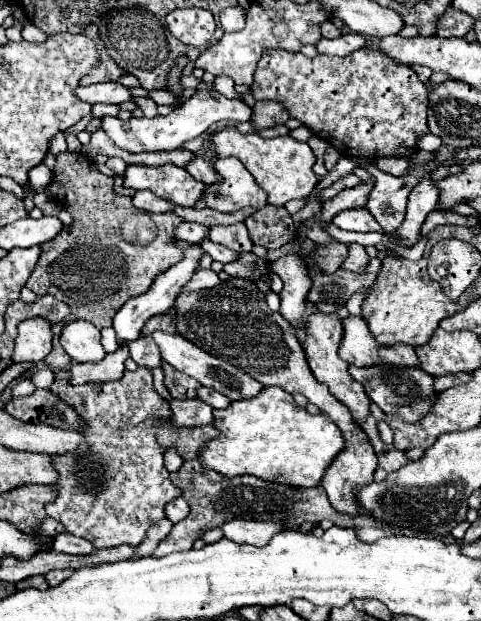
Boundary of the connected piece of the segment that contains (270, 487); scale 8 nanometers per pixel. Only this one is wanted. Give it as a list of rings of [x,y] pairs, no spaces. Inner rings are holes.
[[[200,451],[194,459],[184,461],[184,465],[176,473],[170,475],[172,483],[182,489],[182,497],[190,505],[190,515],[186,519],[182,519],[180,523],[176,523],[174,531],[166,539],[160,541],[160,545],[156,547],[156,557],[164,557],[164,555],[170,555],[176,551],[190,551],[196,537],[202,537],[202,533],[208,529],[220,527],[228,519],[274,521],[274,523],[280,523],[284,529],[298,527],[306,521],[320,523],[322,519],[330,519],[338,527],[356,527],[358,537],[362,541],[378,541],[378,539],[388,537],[392,533],[402,535],[400,529],[386,527],[384,523],[374,523],[374,519],[370,519],[370,515],[366,515],[366,513],[348,517],[348,515],[334,511],[334,507],[328,501],[326,491],[320,485],[300,489],[300,487],[290,487],[290,485],[282,485],[282,483],[270,483],[270,481],[258,479],[254,475],[240,475],[240,477],[228,479],[226,475],[222,475],[218,471],[202,467],[198,457],[200,457]],[[196,531],[198,531],[198,535],[196,535]]]

